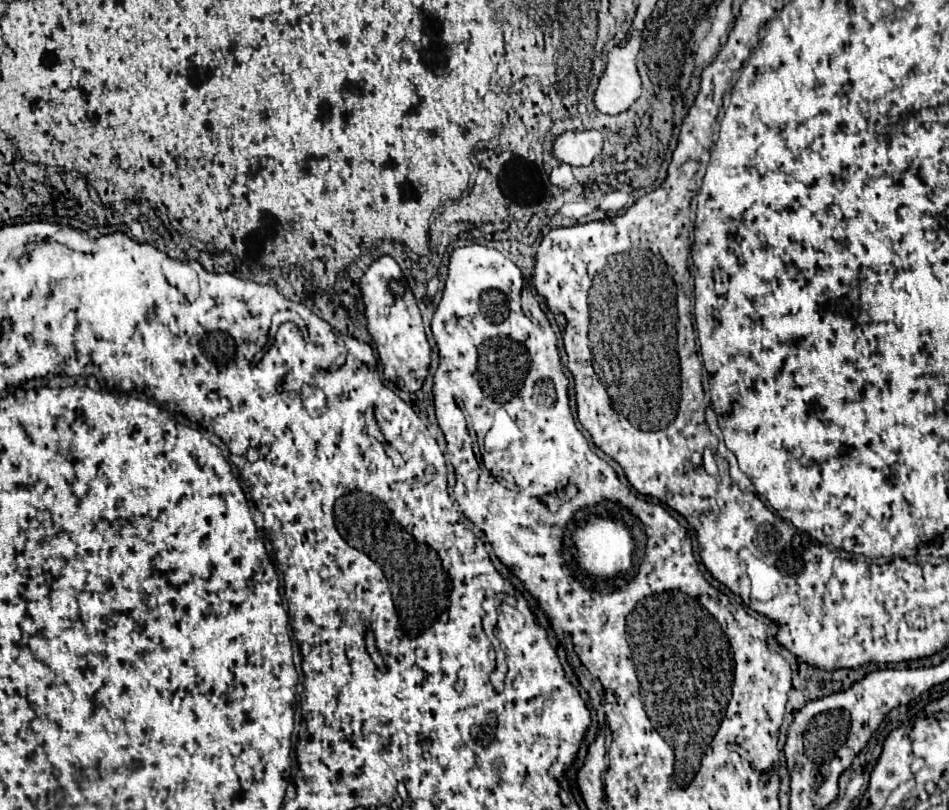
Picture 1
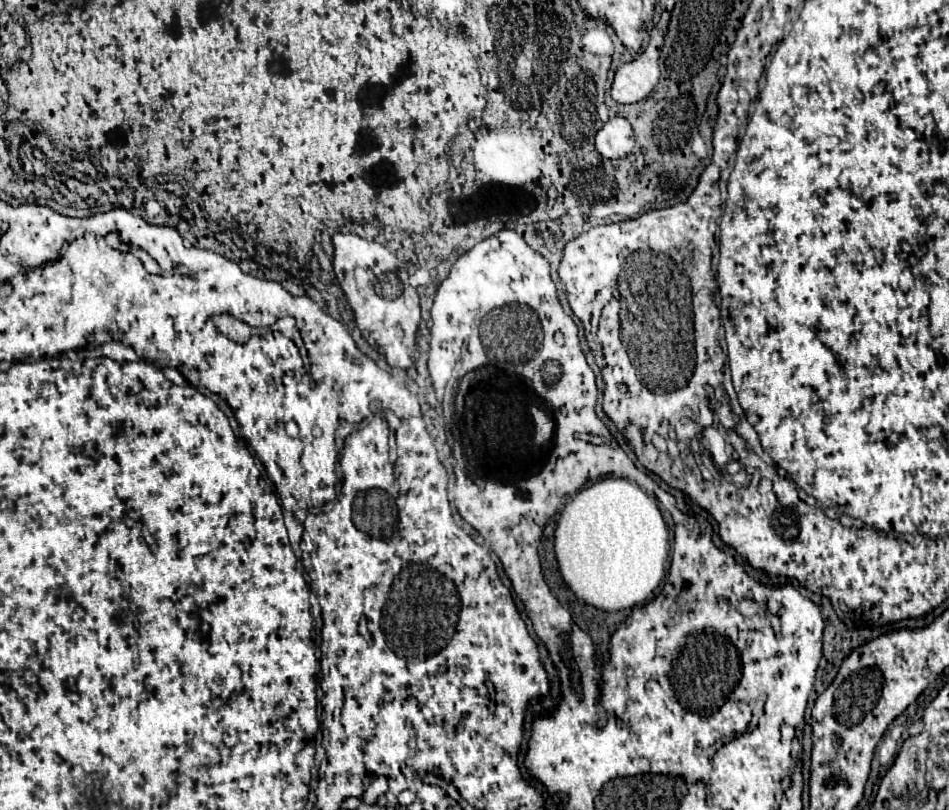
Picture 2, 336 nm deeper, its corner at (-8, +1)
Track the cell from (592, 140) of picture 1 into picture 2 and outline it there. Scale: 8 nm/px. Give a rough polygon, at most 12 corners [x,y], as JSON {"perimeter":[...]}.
{"perimeter":[[609,119],[595,135],[601,157],[619,159],[633,149],[627,119]]}

